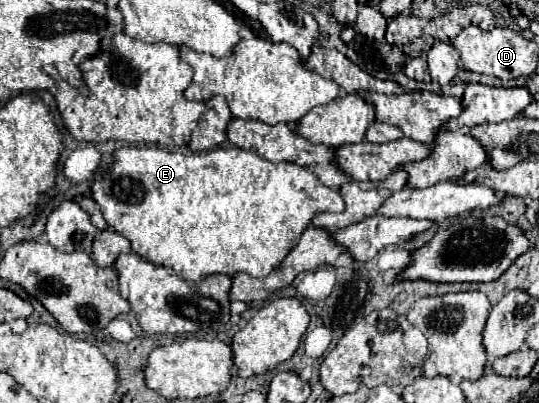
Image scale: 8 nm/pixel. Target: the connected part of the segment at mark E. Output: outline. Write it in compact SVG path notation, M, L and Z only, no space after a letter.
M233 145L219 147L219 149L213 149L207 153L191 153L191 155L163 151L159 147L121 147L113 153L113 157L115 157L115 163L111 167L111 173L101 177L99 181L95 181L91 187L93 199L101 207L101 213L105 217L107 225L131 241L133 253L137 253L139 257L143 257L145 261L149 261L153 265L171 267L177 275L181 275L183 279L187 279L191 283L201 283L201 279L215 275L215 273L223 273L229 277L233 277L235 273L249 273L257 279L265 279L265 275L269 275L269 271L273 271L273 267L277 267L277 263L281 263L281 259L285 259L285 255L289 253L289 247L293 247L293 243L297 243L297 239L301 237L301 231L305 231L305 227L311 225L311 221L317 213L323 213L323 211L337 213L337 211L345 209L341 193L325 187L309 169L299 167L295 163L271 163L267 159L261 159L261 155L257 155L255 151L239 149Z

